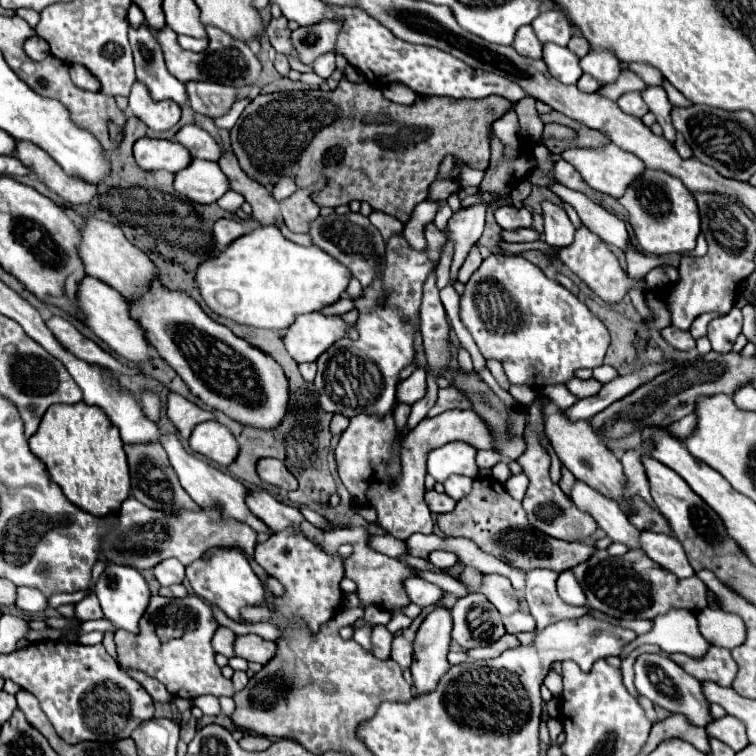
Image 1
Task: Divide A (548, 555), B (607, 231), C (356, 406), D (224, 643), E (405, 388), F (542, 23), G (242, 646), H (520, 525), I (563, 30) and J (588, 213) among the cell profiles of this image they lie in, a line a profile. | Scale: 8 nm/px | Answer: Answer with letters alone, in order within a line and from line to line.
A H
B J
C
D
E
F I
G

